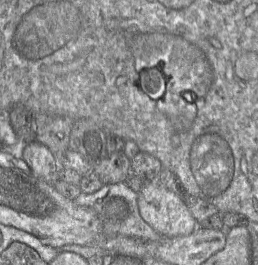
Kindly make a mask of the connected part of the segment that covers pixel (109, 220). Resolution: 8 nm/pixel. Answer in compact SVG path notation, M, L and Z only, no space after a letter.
M126 182L107 183L93 193L82 192L74 201L92 208L109 236L121 235L151 241L163 237L141 217L138 193Z

